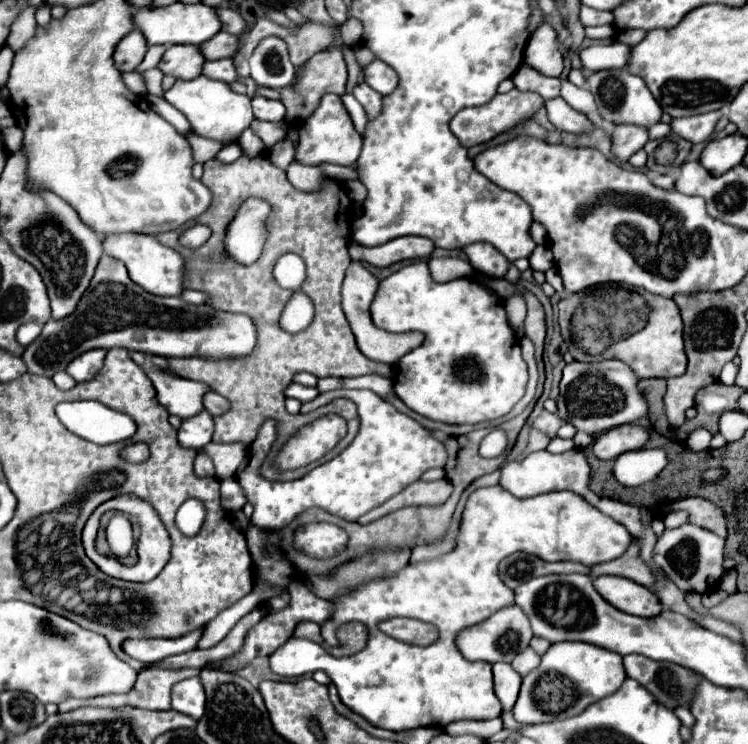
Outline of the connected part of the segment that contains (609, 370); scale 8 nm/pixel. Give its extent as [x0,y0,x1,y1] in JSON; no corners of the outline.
[557,360,647,434]

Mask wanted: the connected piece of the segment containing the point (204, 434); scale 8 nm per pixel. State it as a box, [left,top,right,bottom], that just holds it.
[179,410,213,448]

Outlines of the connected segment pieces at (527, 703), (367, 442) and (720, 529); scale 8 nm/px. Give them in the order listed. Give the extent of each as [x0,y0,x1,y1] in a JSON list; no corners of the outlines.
[[513,642,625,724],[237,390,447,528],[671,496,727,538]]

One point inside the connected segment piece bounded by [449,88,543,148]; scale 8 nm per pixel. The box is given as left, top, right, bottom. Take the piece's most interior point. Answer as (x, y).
(472, 126)

